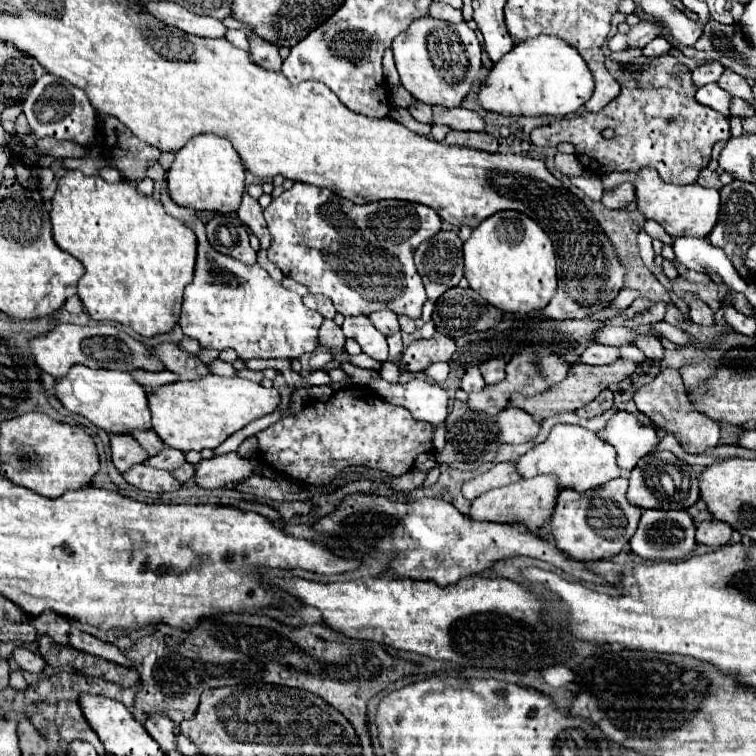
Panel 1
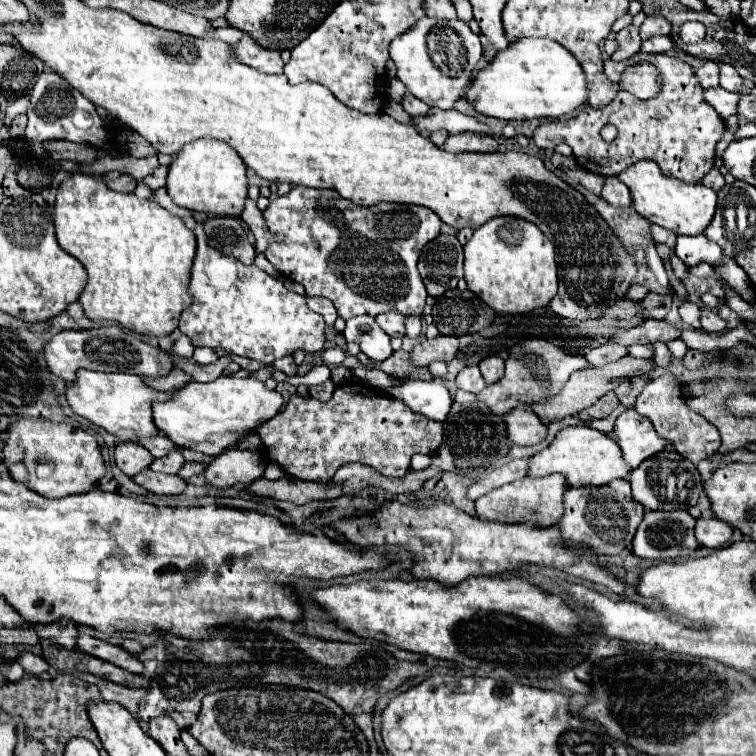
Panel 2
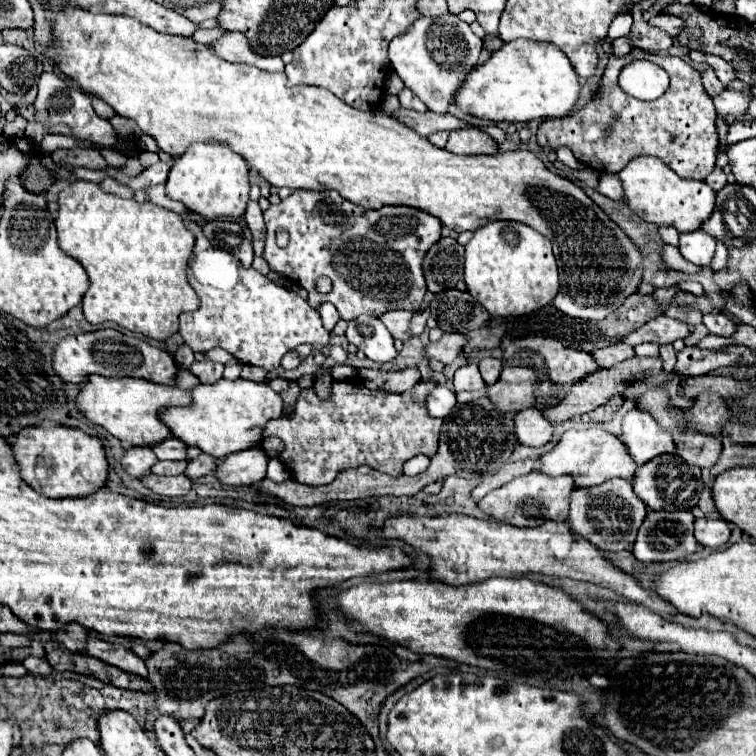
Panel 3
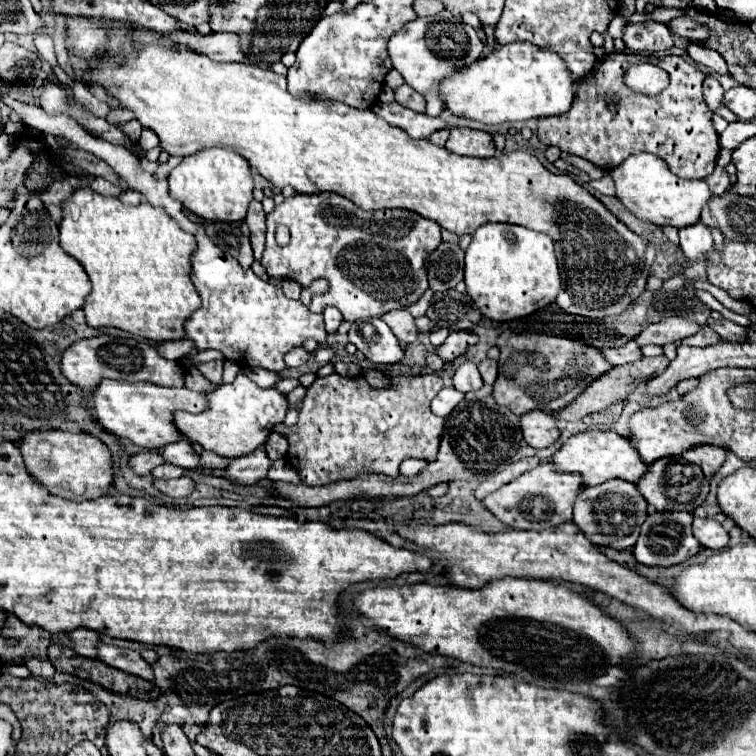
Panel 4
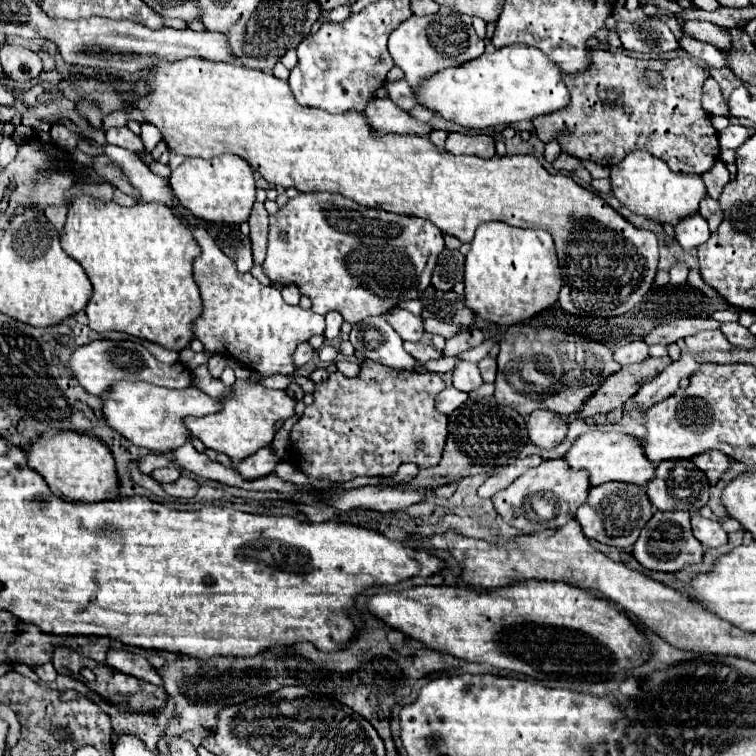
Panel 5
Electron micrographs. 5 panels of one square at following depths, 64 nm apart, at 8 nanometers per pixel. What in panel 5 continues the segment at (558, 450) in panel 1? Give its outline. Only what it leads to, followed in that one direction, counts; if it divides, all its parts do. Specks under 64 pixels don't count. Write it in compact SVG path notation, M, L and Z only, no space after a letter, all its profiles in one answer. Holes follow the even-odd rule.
M592 430L592 432L580 436L564 458L570 464L570 468L574 468L574 470L588 470L592 486L600 486L604 482L628 482L628 484L644 486L648 480L656 478L654 476L656 466L644 456L644 448L638 442L640 440L630 434Z

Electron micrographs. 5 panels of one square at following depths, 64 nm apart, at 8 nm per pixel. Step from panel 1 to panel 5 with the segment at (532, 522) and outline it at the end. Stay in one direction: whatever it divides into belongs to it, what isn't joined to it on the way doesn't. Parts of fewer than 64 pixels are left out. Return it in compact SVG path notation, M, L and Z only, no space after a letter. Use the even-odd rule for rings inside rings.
M564 458L544 460L540 466L524 472L510 488L498 492L492 502L508 524L524 530L526 534L532 534L546 528L562 528L568 524L576 516L576 508L588 498L588 488L592 488L588 472L568 468Z

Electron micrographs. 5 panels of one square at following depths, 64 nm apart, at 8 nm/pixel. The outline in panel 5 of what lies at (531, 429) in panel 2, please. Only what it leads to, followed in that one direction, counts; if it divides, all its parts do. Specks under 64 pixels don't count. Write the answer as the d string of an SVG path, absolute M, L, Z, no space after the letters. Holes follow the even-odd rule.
M536 410L528 416L528 436L540 448L556 448L562 444L568 432L568 422L562 416L556 416L548 410Z

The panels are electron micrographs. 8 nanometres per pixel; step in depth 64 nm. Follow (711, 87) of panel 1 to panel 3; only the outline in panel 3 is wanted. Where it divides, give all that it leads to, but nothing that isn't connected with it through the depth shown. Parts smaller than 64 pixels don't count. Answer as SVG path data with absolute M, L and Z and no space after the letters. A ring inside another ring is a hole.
M724 90L720 96L714 98L714 106L722 116L744 116L744 112L748 112L748 100L752 100L752 90Z

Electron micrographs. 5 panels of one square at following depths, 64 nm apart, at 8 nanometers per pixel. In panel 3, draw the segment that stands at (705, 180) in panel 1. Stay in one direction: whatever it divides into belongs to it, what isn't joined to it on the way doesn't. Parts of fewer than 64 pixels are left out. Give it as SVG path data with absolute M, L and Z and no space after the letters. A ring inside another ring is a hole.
M714 168L714 172L706 178L706 184L708 184L714 192L722 190L722 188L726 186L726 174L722 172L722 168Z

